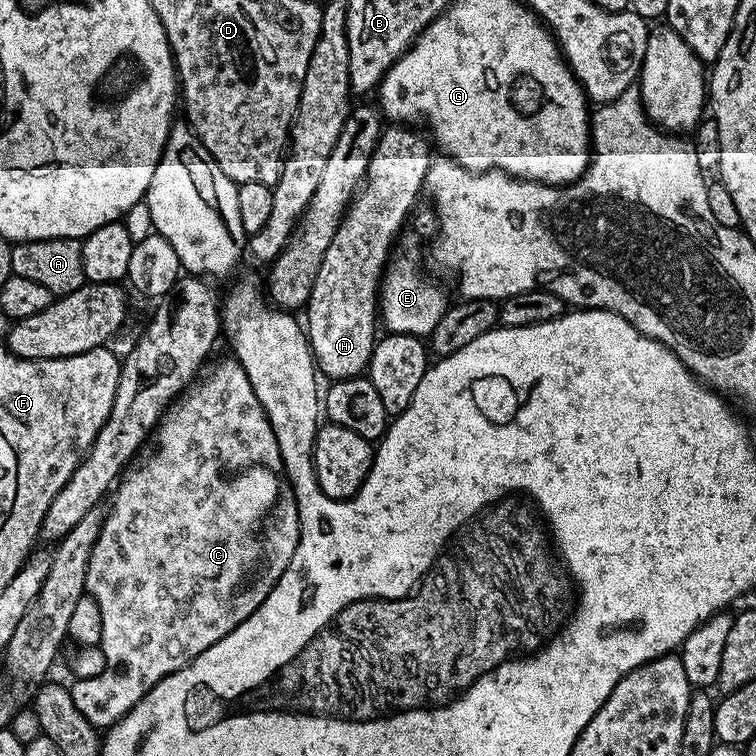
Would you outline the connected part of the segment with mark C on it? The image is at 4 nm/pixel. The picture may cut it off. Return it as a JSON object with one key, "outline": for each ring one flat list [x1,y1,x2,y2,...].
{"outline":[[235,358,222,361,205,380,197,379,169,407,158,425,155,436,160,449,145,464,137,463,131,470,125,471,122,479,115,485,110,496,112,509,107,509,104,525,90,554,90,566,86,570,87,595,92,596,94,602,98,602,98,610,102,610,100,642,107,668,97,677,77,679,74,683,76,685,71,685,70,691,74,698,74,706,78,706,78,714,82,714,82,718,86,718,86,722,93,724,97,730,107,730,113,724,117,724,162,678,198,658,202,650,214,646,214,642,226,638,228,632,232,632,246,618,250,618,250,614,254,614,254,610,262,606,265,598,277,591,286,566,290,566,290,558,294,558,294,550,300,537,300,515,296,512,296,495,292,493,292,487,284,477,284,467,278,454,274,430,254,394,254,386,250,386,250,378,246,378,246,370,242,370]]}

